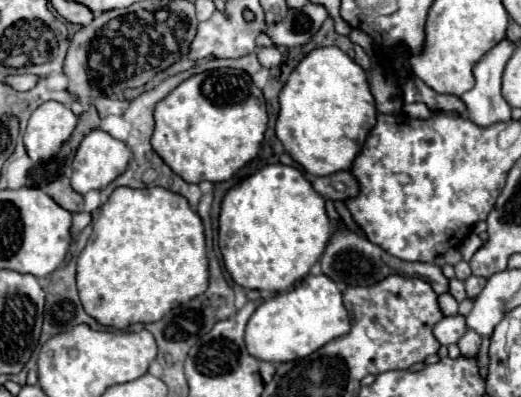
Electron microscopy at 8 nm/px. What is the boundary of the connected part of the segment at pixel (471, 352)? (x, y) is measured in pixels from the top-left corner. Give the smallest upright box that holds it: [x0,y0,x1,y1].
[457,330,481,356]

